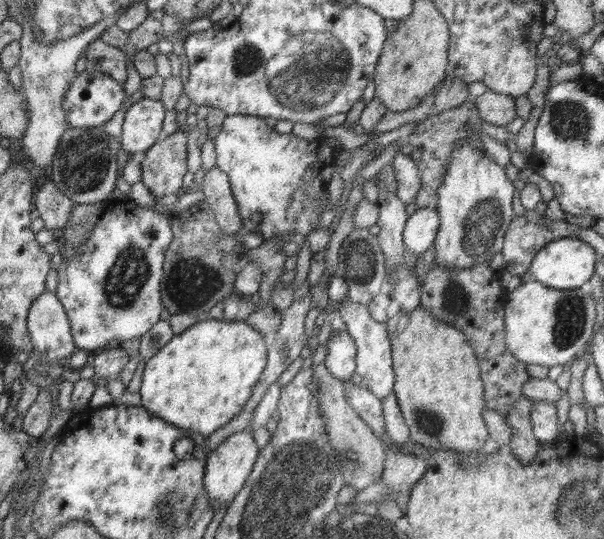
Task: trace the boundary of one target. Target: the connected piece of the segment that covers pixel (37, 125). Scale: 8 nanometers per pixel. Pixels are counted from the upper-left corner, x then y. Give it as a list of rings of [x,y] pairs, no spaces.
[[[117,16],[105,17],[94,26],[82,30],[80,34],[48,45],[40,45],[34,38],[32,25],[25,24],[19,40],[21,52],[18,68],[22,72],[22,86],[26,100],[29,102],[29,121],[24,133],[22,148],[32,160],[35,174],[42,174],[46,166],[52,164],[62,134],[65,130],[72,128],[67,121],[63,104],[66,91],[69,91],[69,86],[73,83],[76,74],[76,63],[88,46],[95,42],[110,25],[114,25],[116,20]]]

